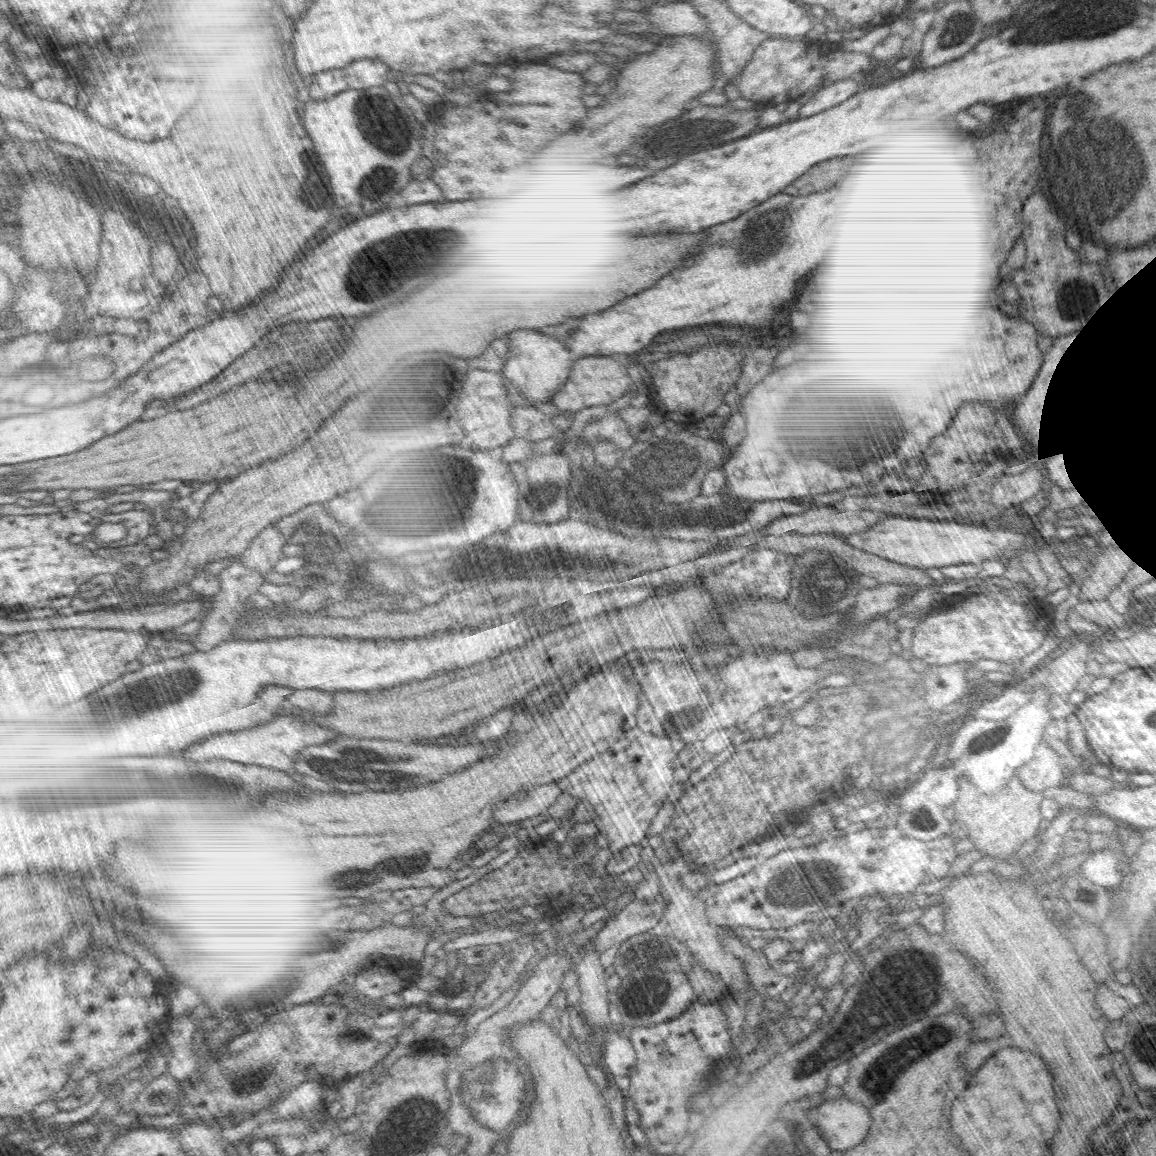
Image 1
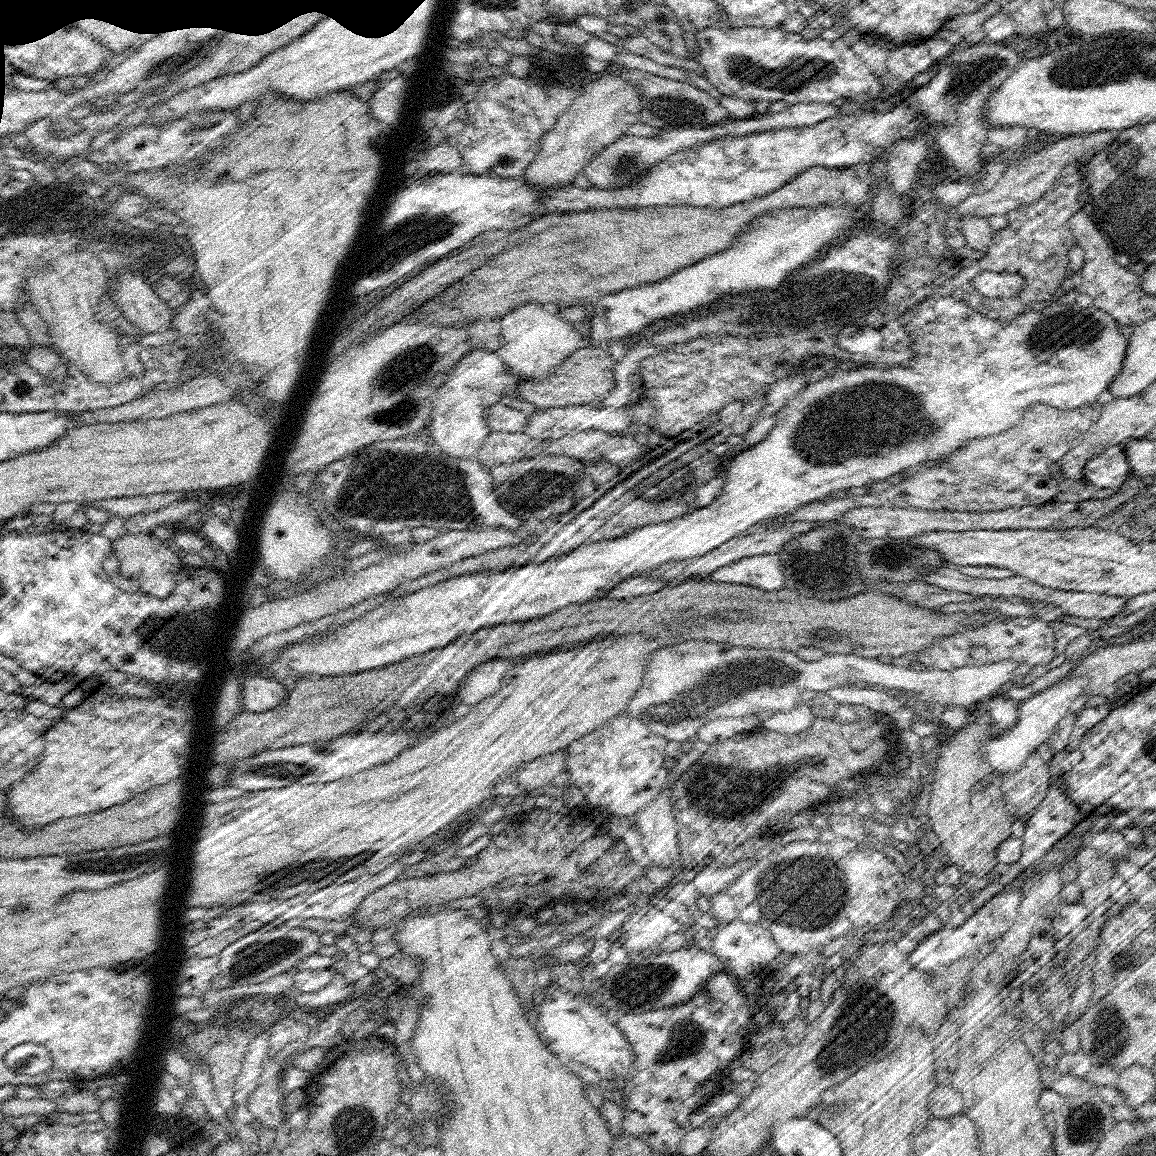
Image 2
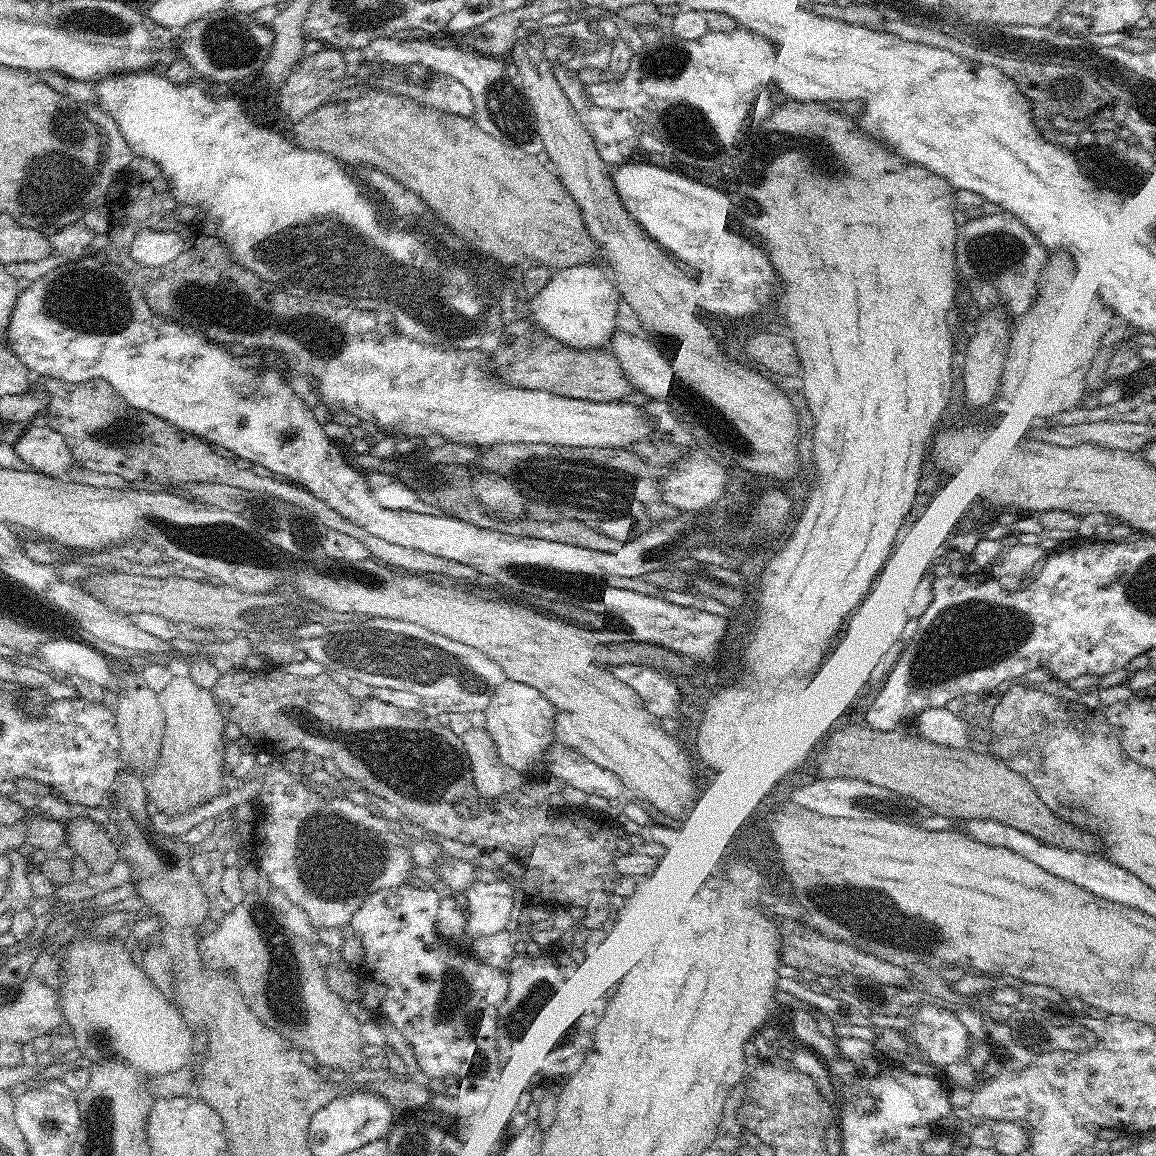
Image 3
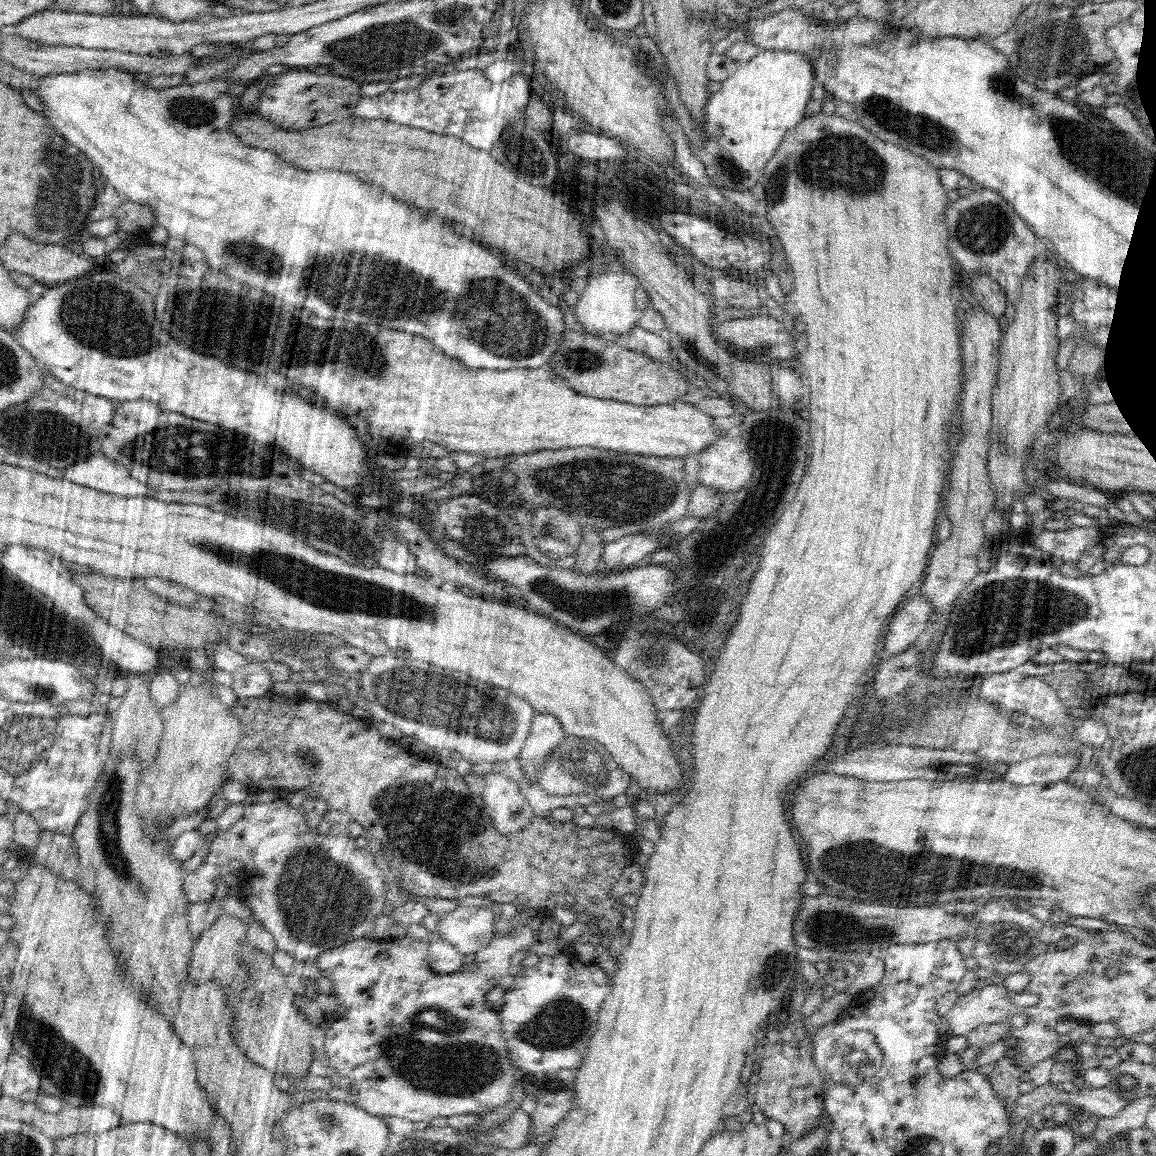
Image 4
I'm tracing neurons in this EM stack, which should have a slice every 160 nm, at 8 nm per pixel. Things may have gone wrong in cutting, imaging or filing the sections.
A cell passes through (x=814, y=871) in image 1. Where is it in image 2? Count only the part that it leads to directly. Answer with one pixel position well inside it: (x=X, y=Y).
(x=805, y=894)

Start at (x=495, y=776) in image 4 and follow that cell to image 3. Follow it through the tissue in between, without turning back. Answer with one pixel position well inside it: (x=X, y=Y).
(x=492, y=777)

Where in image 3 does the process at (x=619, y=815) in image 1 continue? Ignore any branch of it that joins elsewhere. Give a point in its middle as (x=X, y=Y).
(x=518, y=725)

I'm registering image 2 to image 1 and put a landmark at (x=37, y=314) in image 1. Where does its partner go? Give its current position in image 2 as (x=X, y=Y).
(x=22, y=320)

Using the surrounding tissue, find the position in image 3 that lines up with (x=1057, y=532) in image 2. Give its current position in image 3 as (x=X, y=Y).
(x=81, y=509)

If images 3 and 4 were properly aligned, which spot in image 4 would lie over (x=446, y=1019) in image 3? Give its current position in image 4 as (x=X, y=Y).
(x=436, y=1067)

